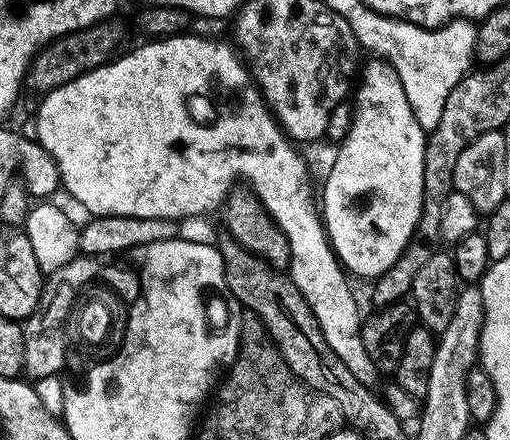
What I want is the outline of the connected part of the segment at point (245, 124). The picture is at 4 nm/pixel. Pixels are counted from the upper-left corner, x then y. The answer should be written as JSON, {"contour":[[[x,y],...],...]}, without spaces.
{"contour":[[[193,34],[145,41],[149,43],[134,51],[126,50],[113,62],[104,63],[48,92],[37,111],[36,141],[57,163],[64,190],[69,190],[74,201],[82,203],[93,217],[122,215],[184,221],[188,215],[205,215],[216,207],[218,210],[240,175],[250,179],[245,181],[251,184],[251,190],[287,237],[291,249],[287,274],[299,293],[303,293],[307,305],[311,305],[311,313],[315,313],[327,345],[335,349],[335,357],[339,357],[359,381],[376,384],[379,372],[371,357],[367,357],[360,337],[363,315],[357,312],[357,299],[349,288],[350,276],[329,243],[314,200],[313,203],[309,200],[309,175],[296,151],[298,148],[273,118],[238,52],[225,43],[213,44]]]}

